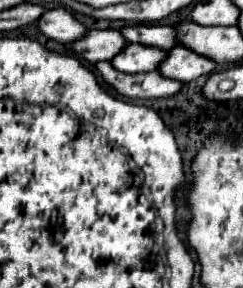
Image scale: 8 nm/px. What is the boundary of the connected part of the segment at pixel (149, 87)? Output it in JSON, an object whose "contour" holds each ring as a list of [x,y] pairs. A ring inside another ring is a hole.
{"contour":[[[100,61],[96,63],[98,73],[102,75],[102,79],[114,87],[120,95],[128,97],[128,99],[158,99],[158,97],[172,97],[174,93],[180,91],[182,83],[178,81],[170,81],[166,77],[162,77],[158,71],[150,71],[150,73],[120,73],[116,69],[112,69],[112,65],[108,61]]]}

